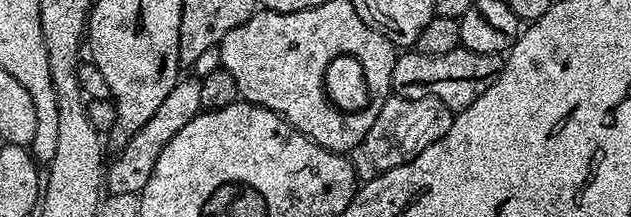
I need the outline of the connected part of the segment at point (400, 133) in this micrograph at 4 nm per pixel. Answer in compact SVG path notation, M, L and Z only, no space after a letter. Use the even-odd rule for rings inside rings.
M392 94L382 104L380 114L376 114L372 130L368 130L364 153L378 172L404 166L409 160L415 160L428 146L432 146L432 142L448 134L448 126L452 126L454 117L455 113L447 104L433 100L431 96L413 100L407 96Z

